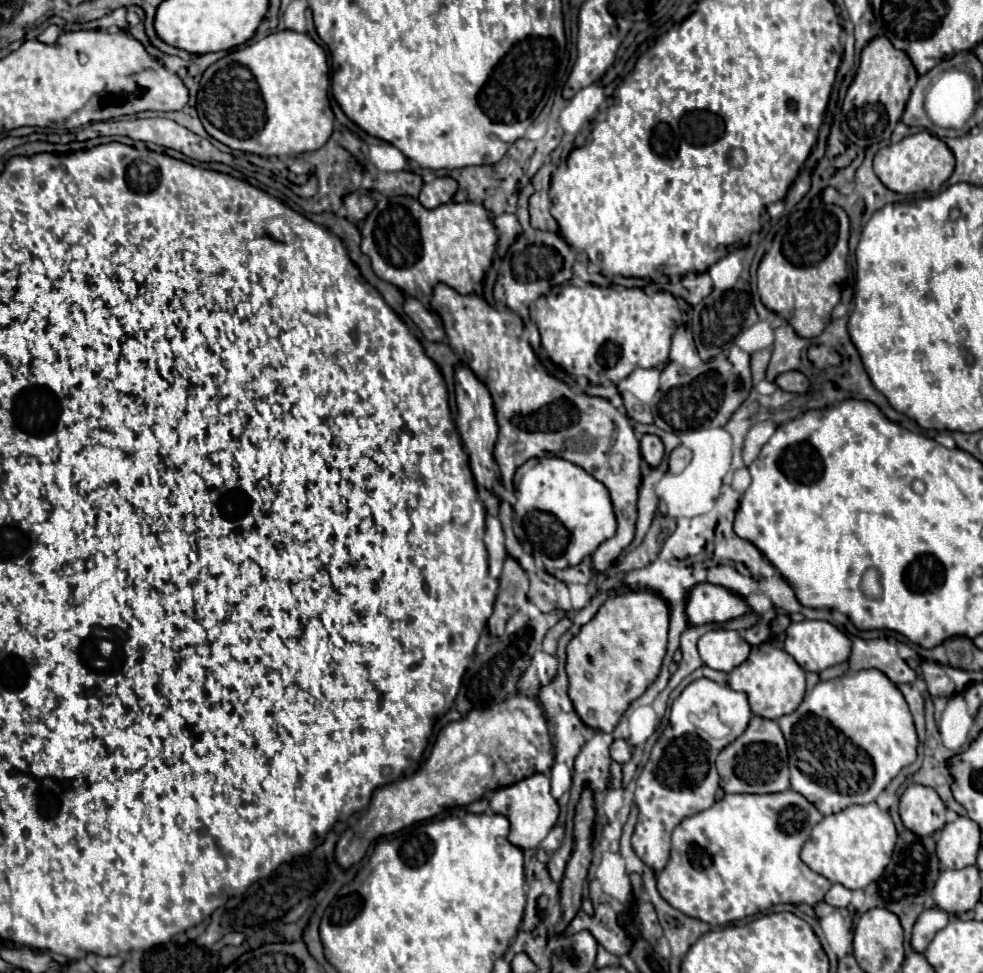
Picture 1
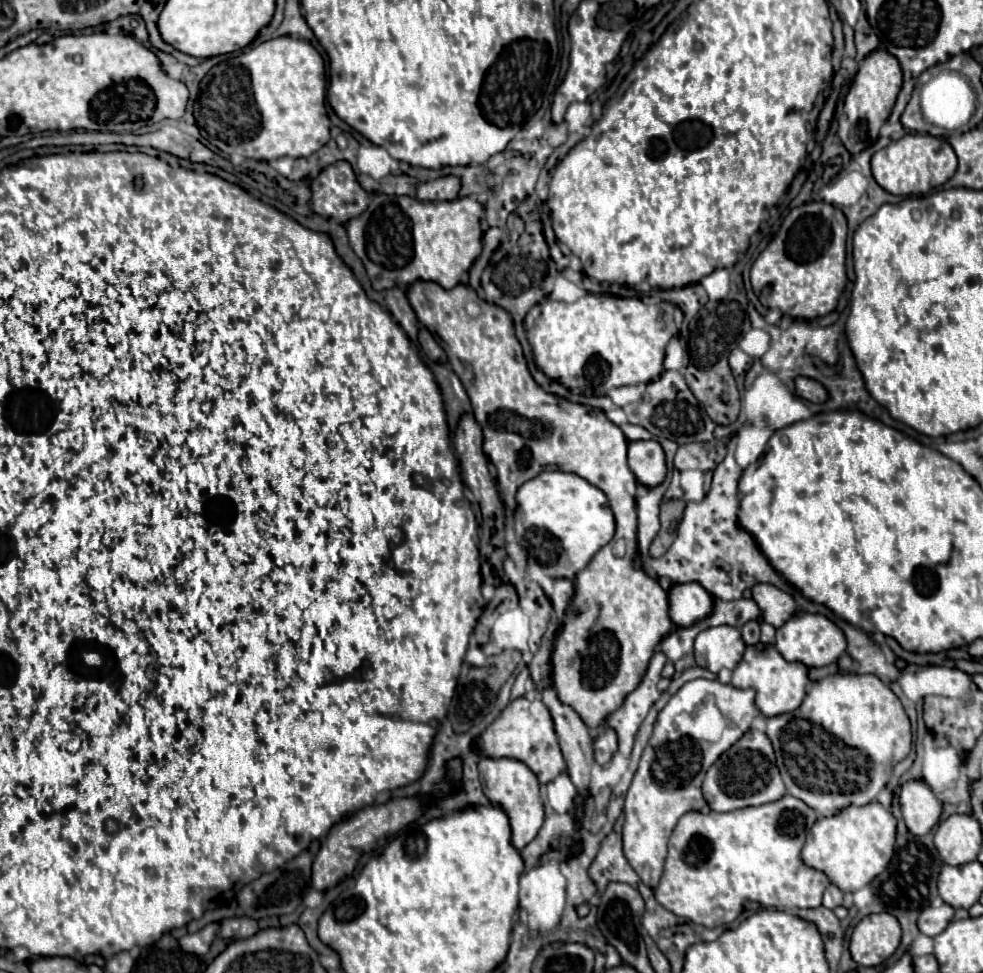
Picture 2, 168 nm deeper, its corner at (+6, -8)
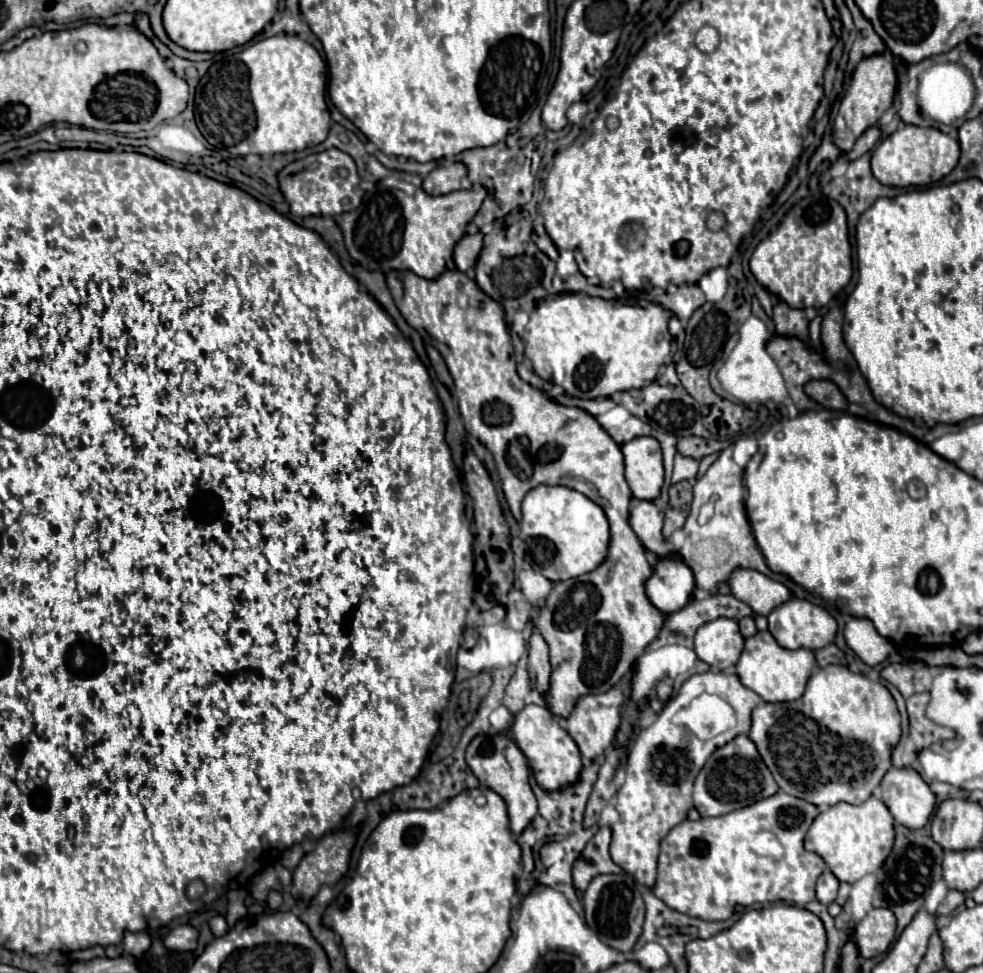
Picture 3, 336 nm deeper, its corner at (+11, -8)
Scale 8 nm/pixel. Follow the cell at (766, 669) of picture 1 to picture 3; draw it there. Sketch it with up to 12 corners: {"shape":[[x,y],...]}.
{"shape":[[769,631],[745,639],[735,665],[763,701],[795,701],[815,667]]}

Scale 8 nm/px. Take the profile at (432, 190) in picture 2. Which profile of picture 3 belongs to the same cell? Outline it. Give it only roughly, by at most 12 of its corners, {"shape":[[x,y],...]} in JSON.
{"shape":[[463,163],[433,169],[423,189],[429,195],[445,195],[461,189],[467,175]]}

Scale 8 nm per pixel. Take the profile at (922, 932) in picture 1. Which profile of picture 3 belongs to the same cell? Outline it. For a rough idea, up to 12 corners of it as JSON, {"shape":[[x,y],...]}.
{"shape":[[951,889],[937,913],[949,915],[965,903],[965,893]]}

